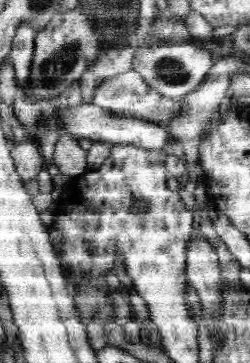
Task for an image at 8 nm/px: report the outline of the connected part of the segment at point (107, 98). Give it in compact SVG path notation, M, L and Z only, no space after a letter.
M134 70L107 78L93 92L89 103L108 110L119 117L133 117L151 122L165 123L182 111L182 101L161 95L156 89L149 87L145 80Z

